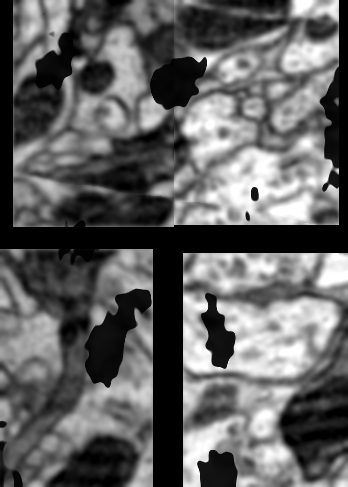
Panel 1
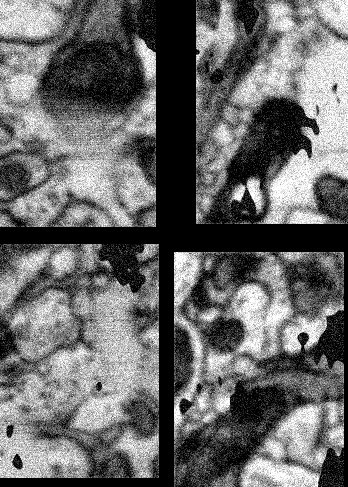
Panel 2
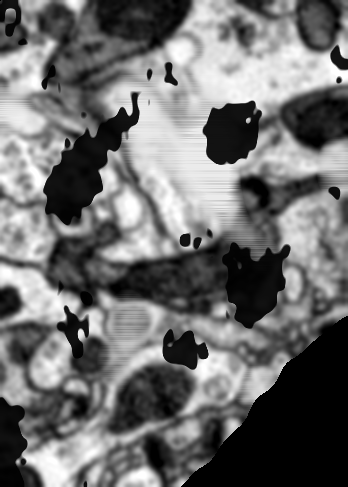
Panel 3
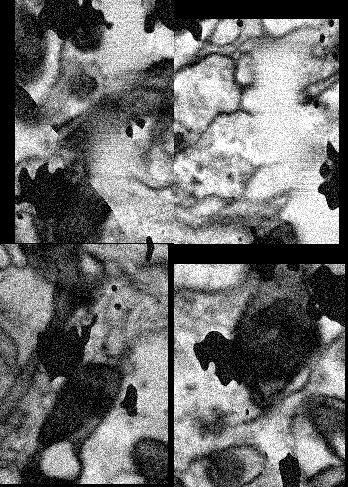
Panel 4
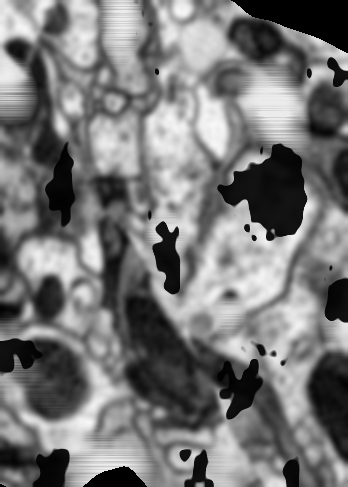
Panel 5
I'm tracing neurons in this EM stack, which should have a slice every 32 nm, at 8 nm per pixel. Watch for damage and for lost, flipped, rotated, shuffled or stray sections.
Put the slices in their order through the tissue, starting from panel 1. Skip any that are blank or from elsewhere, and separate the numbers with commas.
1, 5, 2, 4, 3

